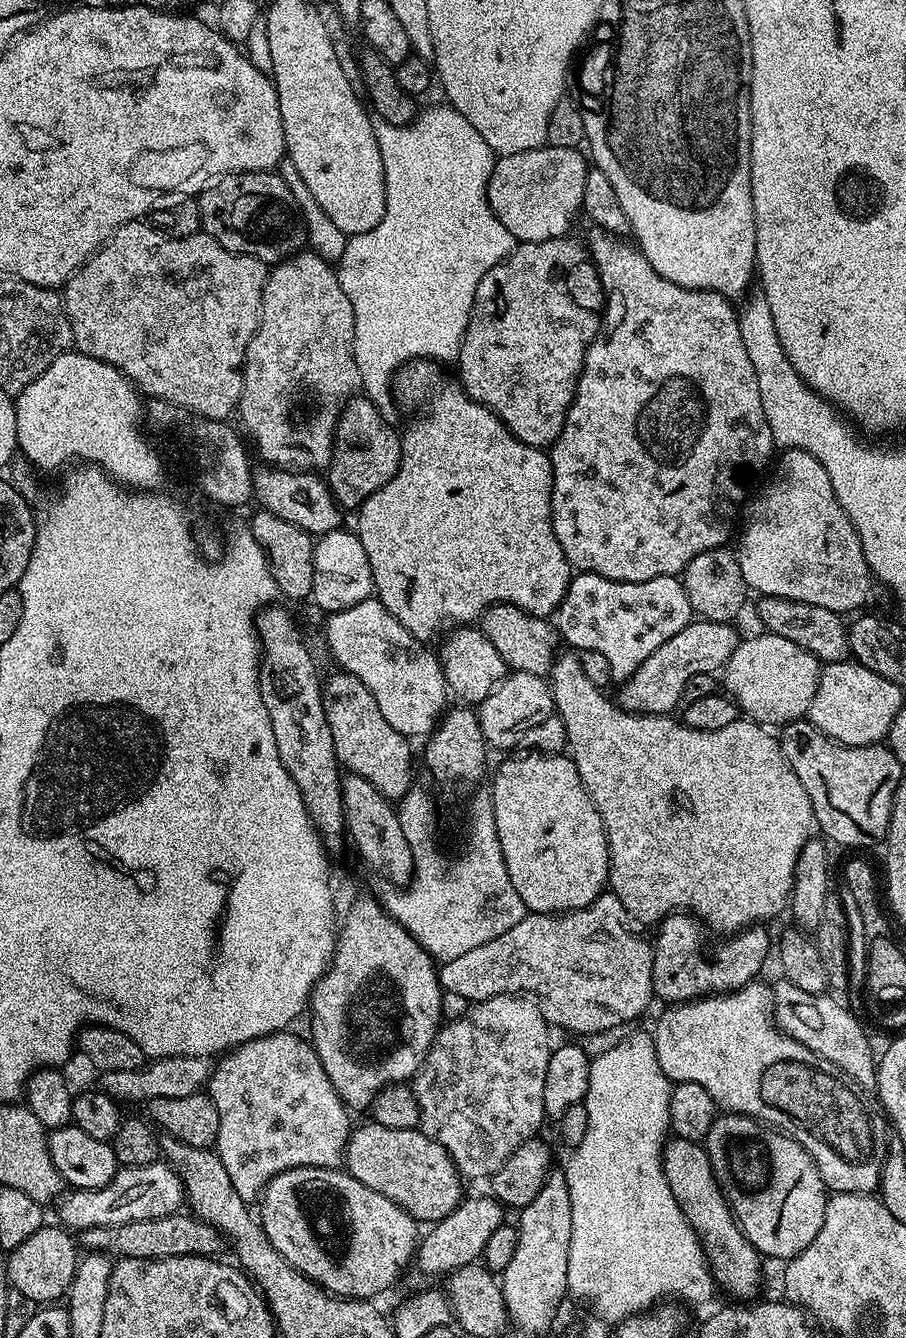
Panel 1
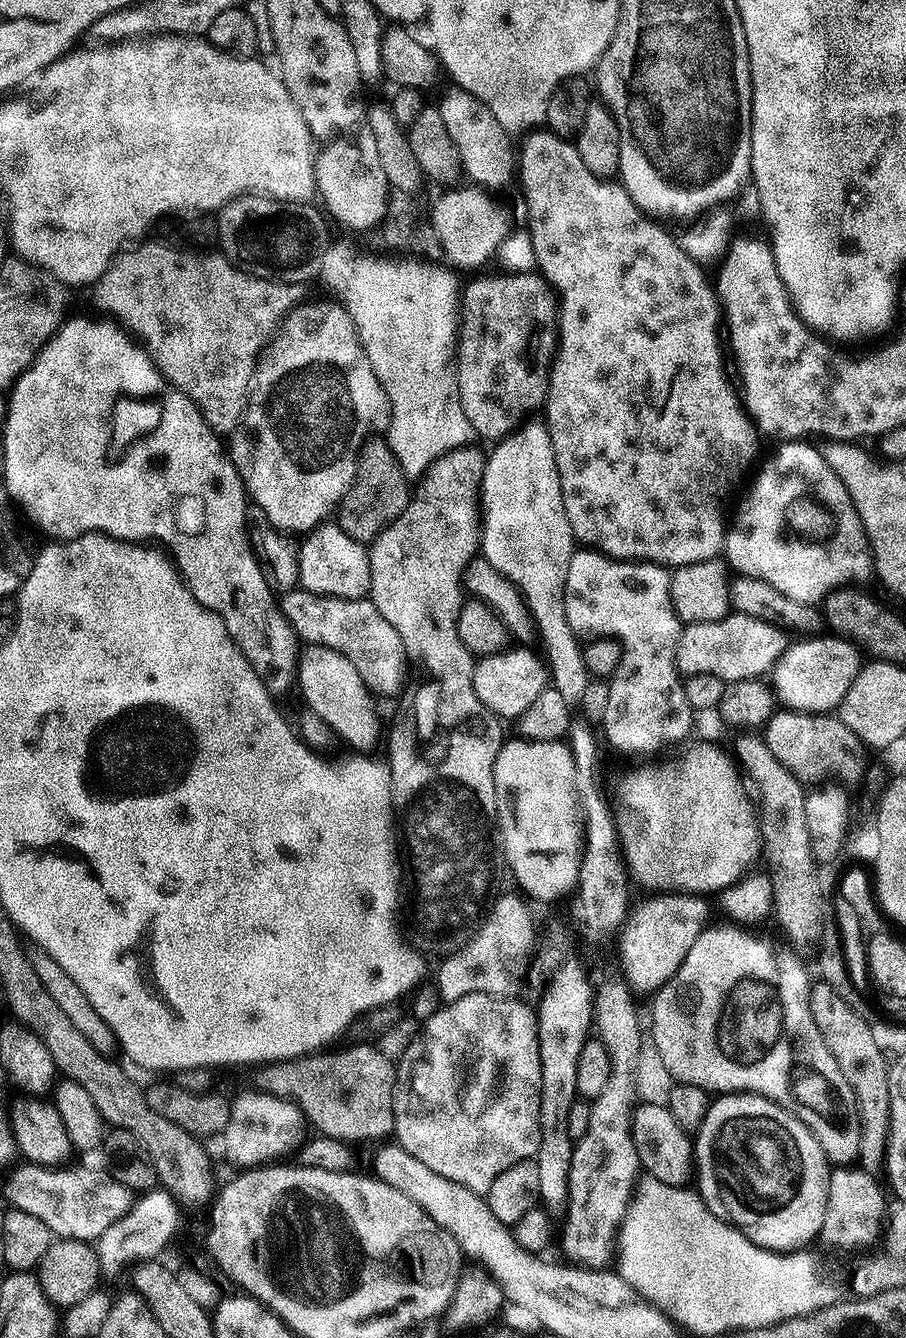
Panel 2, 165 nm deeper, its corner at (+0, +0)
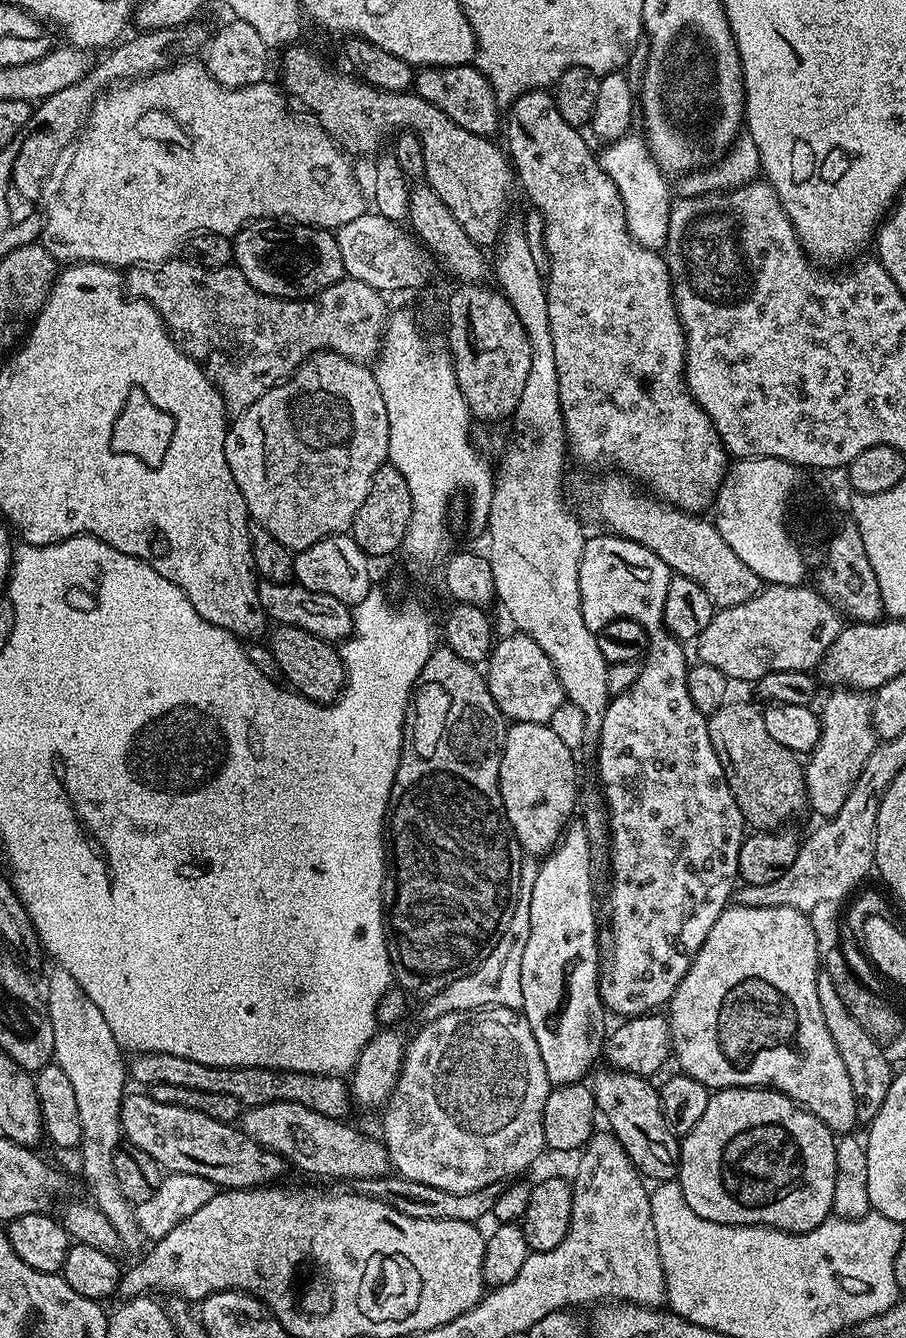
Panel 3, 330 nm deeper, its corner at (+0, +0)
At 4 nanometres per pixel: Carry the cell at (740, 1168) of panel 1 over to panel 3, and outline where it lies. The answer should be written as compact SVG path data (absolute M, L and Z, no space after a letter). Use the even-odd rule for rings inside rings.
M721 1088L713 1091L706 1102L706 1111L698 1118L698 1126L690 1130L680 1140L680 1171L678 1183L686 1198L686 1206L698 1214L698 1218L715 1224L735 1224L737 1226L767 1226L779 1228L781 1232L809 1232L818 1227L823 1220L833 1215L834 1178L836 1177L836 1141L837 1137L818 1117L810 1114L789 1096L773 1089L762 1088Z

